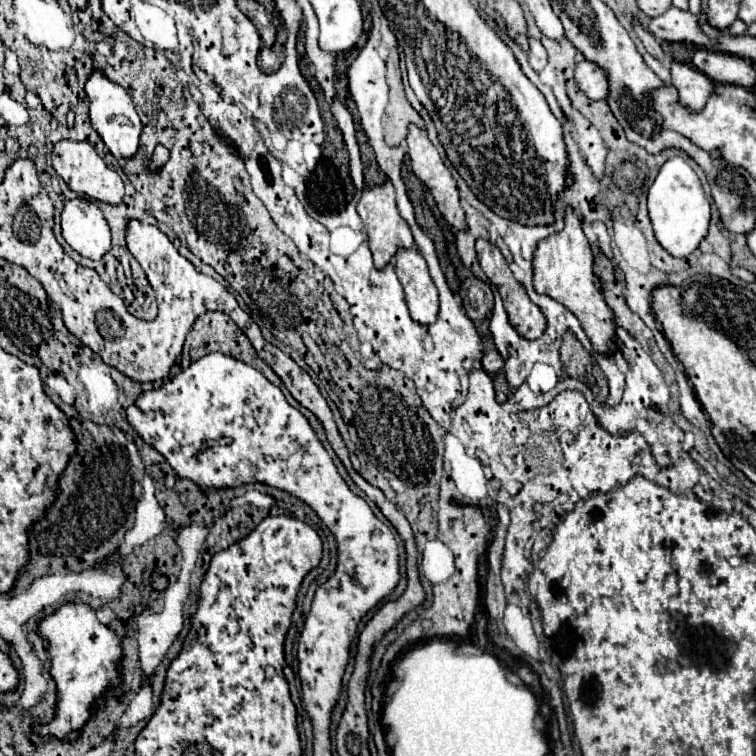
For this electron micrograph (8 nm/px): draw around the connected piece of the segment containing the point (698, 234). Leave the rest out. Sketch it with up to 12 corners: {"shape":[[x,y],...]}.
{"shape":[[672,157],[648,191],[658,243],[688,257],[708,233],[698,175]]}

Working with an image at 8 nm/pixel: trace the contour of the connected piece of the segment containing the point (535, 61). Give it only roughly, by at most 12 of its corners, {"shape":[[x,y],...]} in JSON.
{"shape":[[530,39],[528,61],[534,71],[546,67],[546,49]]}

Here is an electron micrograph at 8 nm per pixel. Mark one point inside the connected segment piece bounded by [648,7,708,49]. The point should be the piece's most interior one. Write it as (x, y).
(675, 25)

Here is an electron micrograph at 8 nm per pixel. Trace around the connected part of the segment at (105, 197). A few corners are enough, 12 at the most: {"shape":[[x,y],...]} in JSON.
{"shape":[[60,141],[54,169],[74,193],[120,205],[124,183],[88,143]]}

